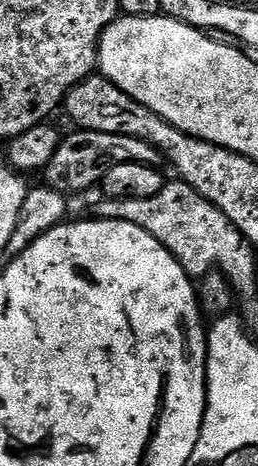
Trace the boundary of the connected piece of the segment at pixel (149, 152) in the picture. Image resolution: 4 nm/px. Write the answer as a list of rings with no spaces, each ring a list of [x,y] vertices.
[[[83,129],[73,131],[69,138],[62,140],[53,152],[53,157],[43,170],[44,184],[48,188],[66,195],[72,193],[85,193],[89,188],[100,186],[103,175],[111,171],[119,163],[143,163],[144,165],[162,164],[161,153],[149,141],[144,141],[131,135],[118,133],[100,133]]]

